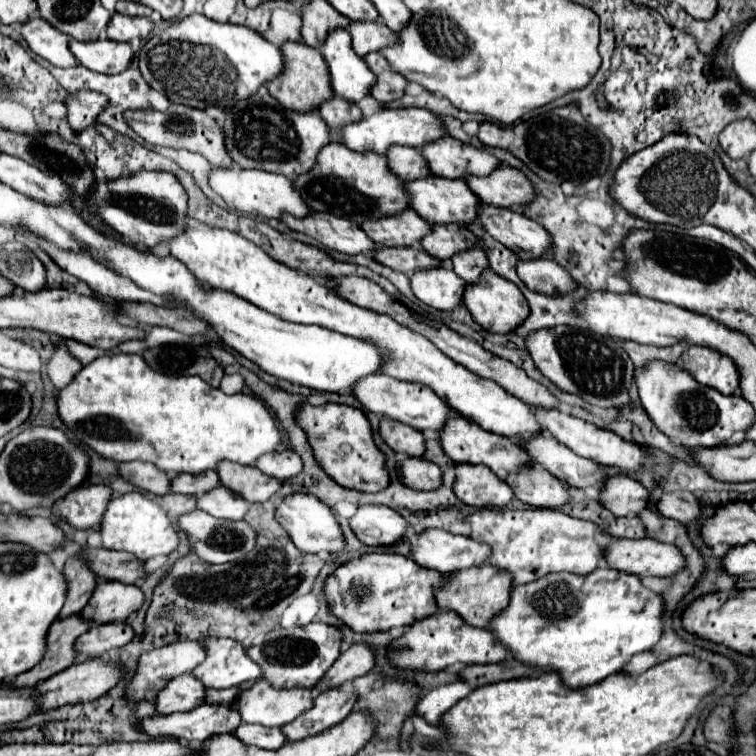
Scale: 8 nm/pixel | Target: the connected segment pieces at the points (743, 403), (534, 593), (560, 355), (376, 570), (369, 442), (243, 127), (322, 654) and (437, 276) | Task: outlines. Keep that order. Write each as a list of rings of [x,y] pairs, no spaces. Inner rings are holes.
[[[651,362],[643,372],[635,374],[635,384],[639,390],[641,406],[651,418],[651,422],[669,436],[675,444],[695,448],[695,446],[721,446],[731,440],[735,432],[747,432],[755,422],[753,406],[741,396],[723,396],[713,388],[701,386],[691,374],[683,372],[675,364]]]
[[[599,566],[595,574],[545,574],[537,582],[515,586],[507,610],[491,620],[491,632],[515,660],[539,670],[555,670],[567,686],[577,690],[621,672],[635,654],[651,650],[661,638],[661,608],[661,596],[645,588],[637,576]]]
[[[553,326],[527,336],[527,350],[541,370],[563,392],[577,394],[585,402],[599,408],[625,408],[631,404],[629,388],[633,384],[631,358],[607,336],[595,334],[579,326]]]
[[[363,554],[341,564],[327,576],[323,592],[331,604],[331,614],[337,616],[353,632],[387,632],[397,626],[409,626],[437,612],[435,586],[443,574],[417,566],[409,556],[399,554]]]
[[[305,402],[297,406],[295,420],[299,422],[301,430],[307,434],[317,464],[339,486],[355,488],[359,492],[379,492],[389,484],[387,470],[385,470],[385,456],[375,446],[369,420],[359,408],[351,408],[343,404],[313,406]]]
[[[261,88],[255,96],[235,106],[235,120],[227,118],[223,122],[225,140],[229,156],[241,168],[257,168],[265,172],[283,174],[287,178],[297,178],[315,166],[315,158],[329,138],[329,128],[319,118],[319,112],[299,114],[283,108],[265,88]]]
[[[311,622],[301,628],[277,628],[265,634],[261,642],[247,648],[247,656],[259,664],[259,668],[263,670],[263,678],[269,680],[275,688],[303,686],[311,690],[339,658],[341,642],[343,634],[339,628],[321,622]]]
[[[451,268],[419,270],[411,278],[415,296],[437,310],[453,310],[463,302],[467,282],[459,278]]]

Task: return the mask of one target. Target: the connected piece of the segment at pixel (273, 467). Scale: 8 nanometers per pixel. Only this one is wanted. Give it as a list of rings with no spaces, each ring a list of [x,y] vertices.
[[[283,446],[283,450],[277,450],[275,454],[263,454],[263,458],[259,458],[259,462],[255,462],[255,466],[267,476],[285,480],[285,478],[297,476],[303,468],[303,462],[293,450]]]

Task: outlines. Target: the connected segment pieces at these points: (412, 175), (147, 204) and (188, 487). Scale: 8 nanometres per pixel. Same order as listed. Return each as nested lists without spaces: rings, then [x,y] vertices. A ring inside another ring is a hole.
[[[391,146],[387,152],[389,168],[399,174],[403,182],[419,180],[425,176],[431,176],[431,170],[427,166],[427,160],[421,156],[419,148],[409,146]]]
[[[135,172],[131,176],[115,178],[95,186],[95,206],[99,206],[99,216],[117,234],[123,234],[125,242],[139,248],[153,248],[175,234],[187,230],[187,192],[181,182],[171,172]]]
[[[207,470],[201,474],[177,474],[171,480],[171,492],[177,494],[191,494],[191,496],[203,496],[207,490],[213,490],[219,486],[219,476],[215,470]]]

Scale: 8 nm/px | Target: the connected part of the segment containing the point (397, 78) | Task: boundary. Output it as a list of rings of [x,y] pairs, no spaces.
[[[371,52],[369,56],[365,56],[365,62],[377,76],[377,84],[373,86],[373,92],[371,92],[373,98],[377,98],[379,102],[393,102],[405,96],[407,80],[399,72],[391,70],[389,62],[383,58],[381,52]]]

